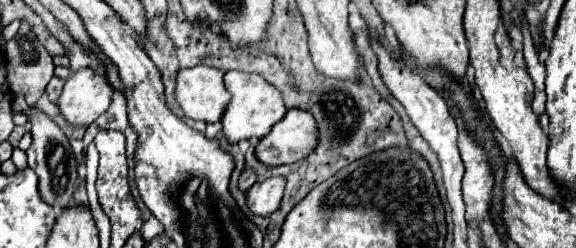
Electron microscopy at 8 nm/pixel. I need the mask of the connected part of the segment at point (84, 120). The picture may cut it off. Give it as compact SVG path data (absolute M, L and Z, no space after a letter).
M91 68L73 72L59 98L59 110L67 122L75 126L89 126L111 104L113 88L105 76L95 74Z

